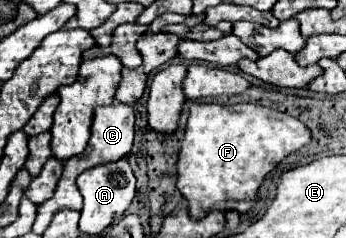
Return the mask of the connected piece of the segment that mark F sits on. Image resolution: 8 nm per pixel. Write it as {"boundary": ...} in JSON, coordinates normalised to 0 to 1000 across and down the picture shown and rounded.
{"boundary":[[[552,441],[535,576],[523,592],[517,676],[512,676],[512,794],[546,853],[546,903],[558,920],[587,920],[604,887],[691,887],[725,878],[743,836],[743,794],[760,744],[835,643],[853,643],[899,592],[893,542],[853,492],[754,441]]]}

